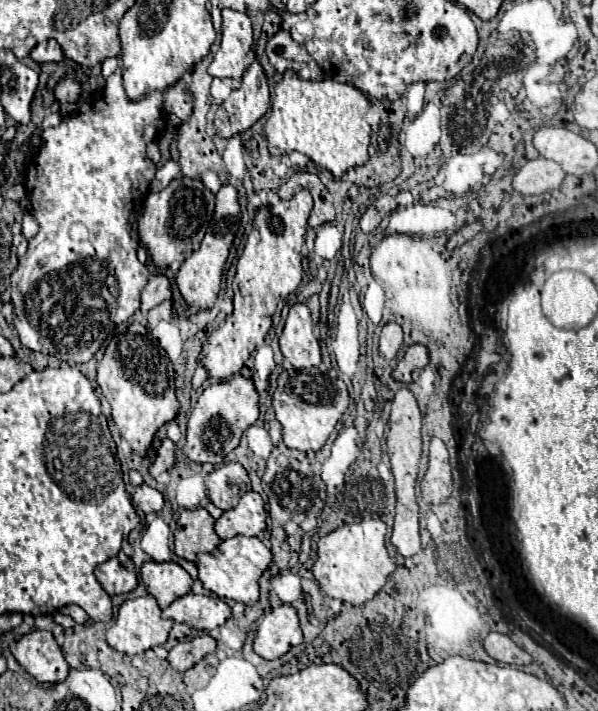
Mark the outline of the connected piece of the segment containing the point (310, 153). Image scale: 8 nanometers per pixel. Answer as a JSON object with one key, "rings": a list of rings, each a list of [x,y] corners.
{"rings":[[[286,71],[282,81],[274,89],[272,115],[264,125],[268,151],[272,155],[300,151],[318,167],[328,169],[334,177],[342,177],[342,173],[346,173],[350,167],[358,167],[368,161],[368,107],[368,97],[354,85],[340,83],[336,79],[304,81],[298,79],[294,71]]]}

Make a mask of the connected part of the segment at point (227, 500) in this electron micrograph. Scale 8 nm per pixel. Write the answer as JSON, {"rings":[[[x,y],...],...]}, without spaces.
{"rings":[[[226,463],[206,475],[206,489],[216,507],[222,511],[234,509],[240,501],[240,493],[250,489],[248,473],[240,463]]]}

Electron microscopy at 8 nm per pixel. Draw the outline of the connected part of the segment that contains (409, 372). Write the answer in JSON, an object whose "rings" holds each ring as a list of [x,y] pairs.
{"rings":[[[410,345],[404,357],[398,361],[396,369],[392,371],[392,377],[402,383],[412,383],[414,379],[418,379],[420,371],[428,365],[428,361],[430,361],[430,355],[426,345]]]}

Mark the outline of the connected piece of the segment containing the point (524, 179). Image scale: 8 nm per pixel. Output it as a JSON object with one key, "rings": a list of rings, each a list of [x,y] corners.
{"rings":[[[536,157],[528,161],[516,175],[514,175],[514,189],[522,195],[542,195],[546,191],[558,189],[564,181],[564,169],[544,157]]]}

